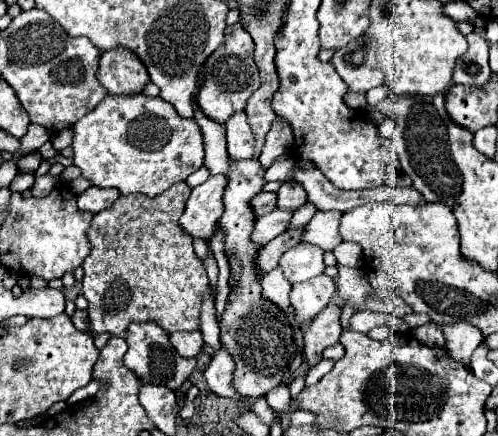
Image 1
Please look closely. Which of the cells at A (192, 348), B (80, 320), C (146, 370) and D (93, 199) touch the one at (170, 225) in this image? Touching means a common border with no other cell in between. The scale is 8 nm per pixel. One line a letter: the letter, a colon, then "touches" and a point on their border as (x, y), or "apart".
A: touches (183, 330)
B: touches (88, 322)
C: touches (146, 322)
D: touches (109, 206)

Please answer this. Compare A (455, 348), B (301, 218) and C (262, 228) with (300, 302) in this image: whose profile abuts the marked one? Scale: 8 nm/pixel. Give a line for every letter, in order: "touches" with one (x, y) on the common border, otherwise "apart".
A: apart
B: apart
C: apart

